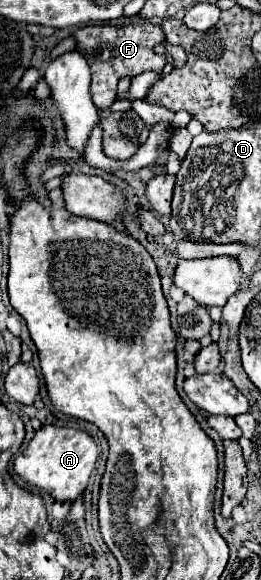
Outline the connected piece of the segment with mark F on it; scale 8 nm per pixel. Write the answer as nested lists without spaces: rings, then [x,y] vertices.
[[[84,26],[74,32],[76,48],[86,54],[92,70],[92,98],[98,108],[108,108],[116,100],[116,84],[122,76],[138,76],[146,70],[162,70],[164,56],[152,52],[152,46],[164,42],[160,26]]]

